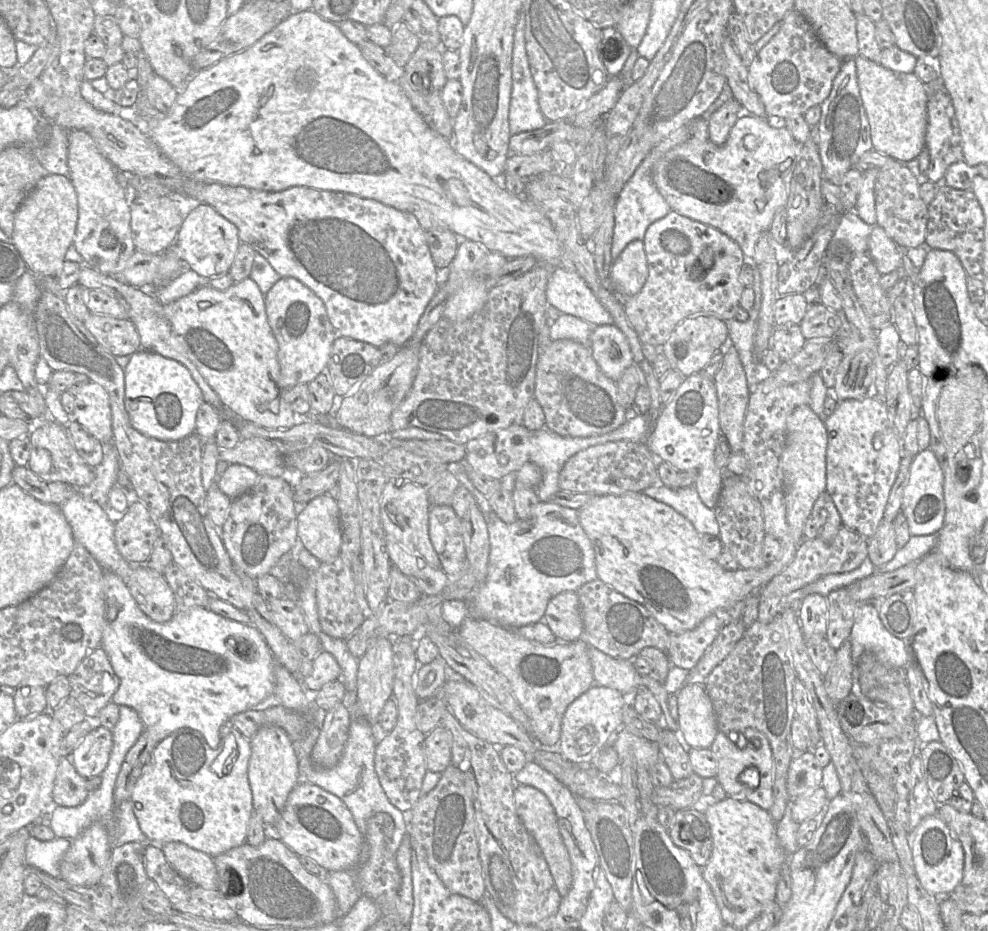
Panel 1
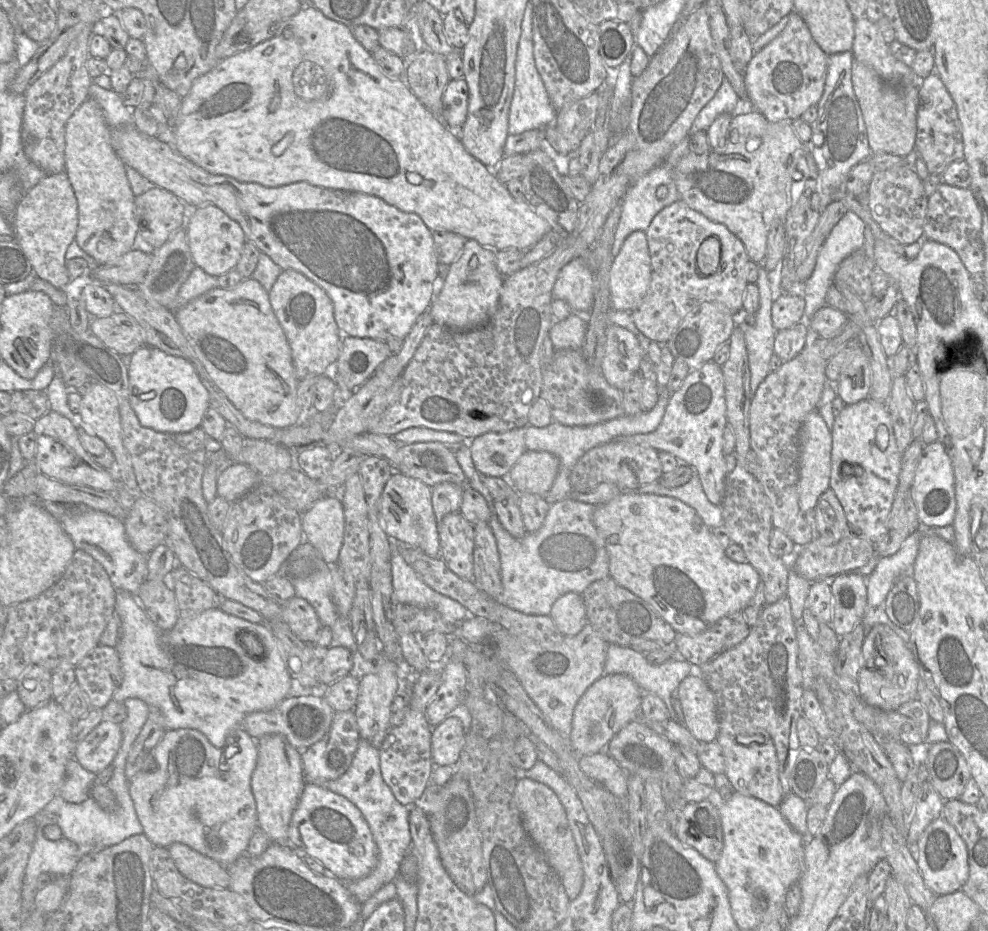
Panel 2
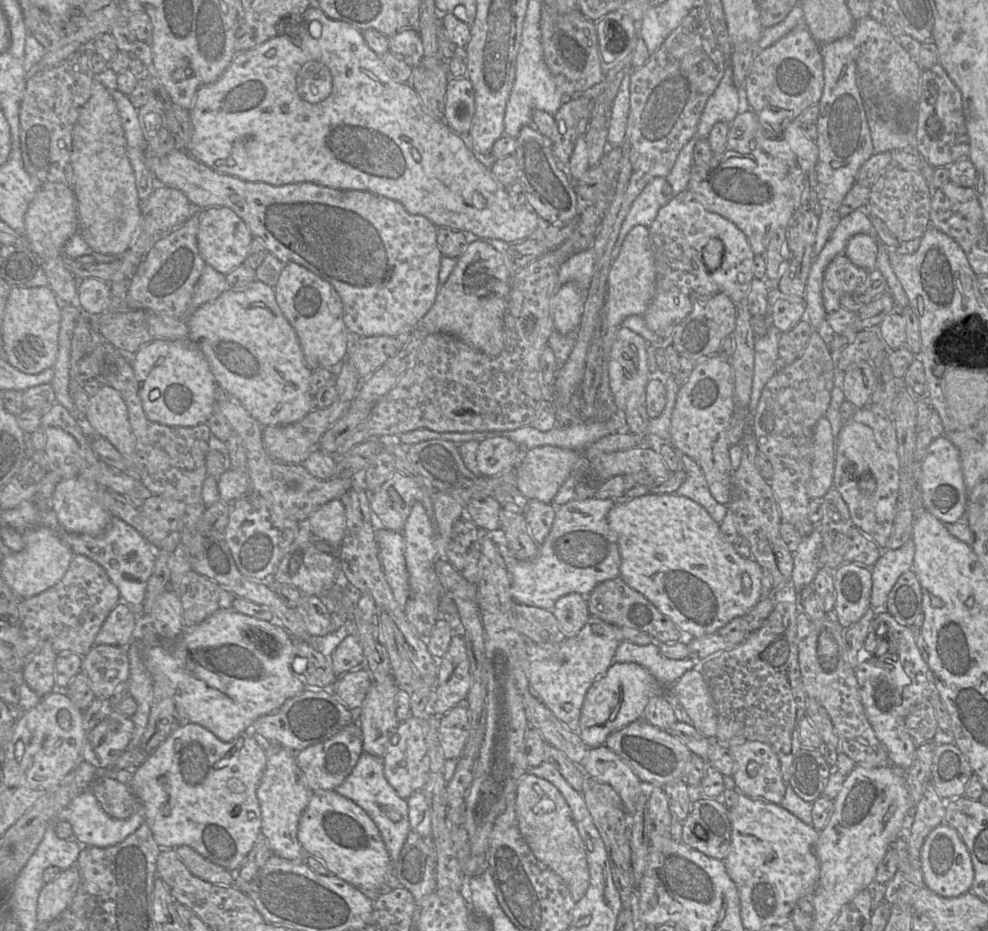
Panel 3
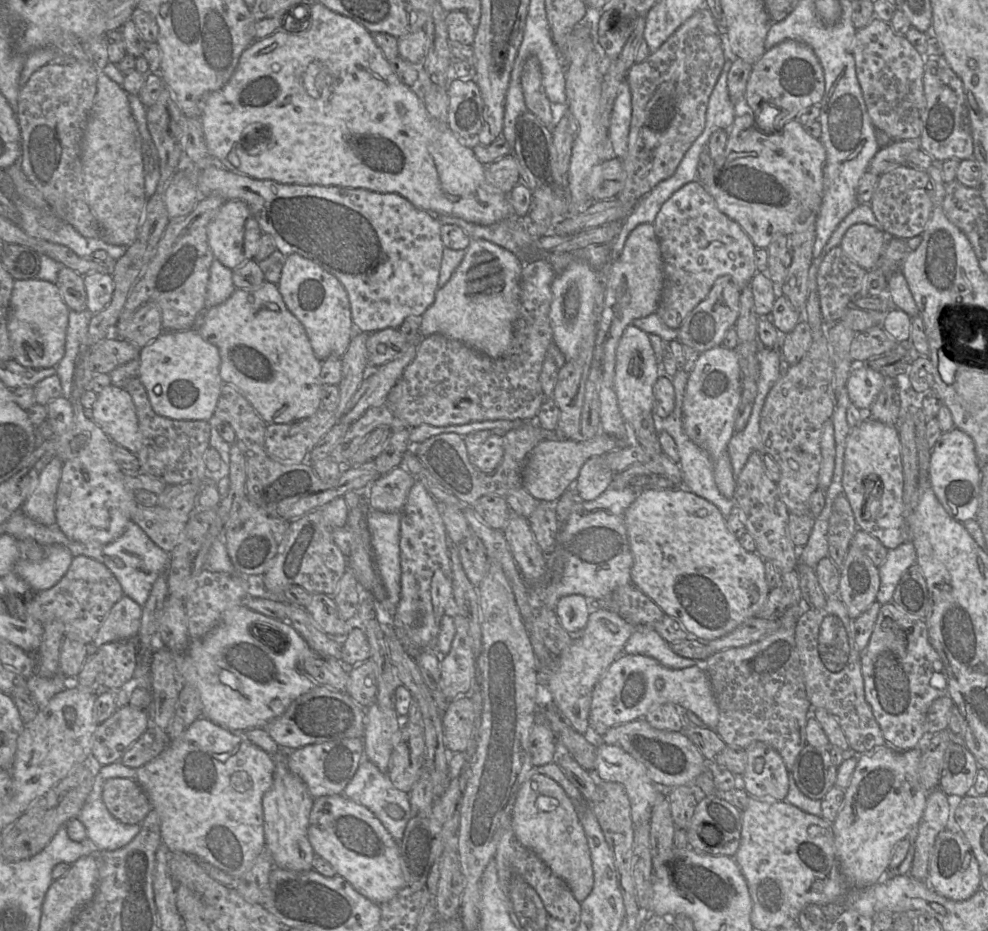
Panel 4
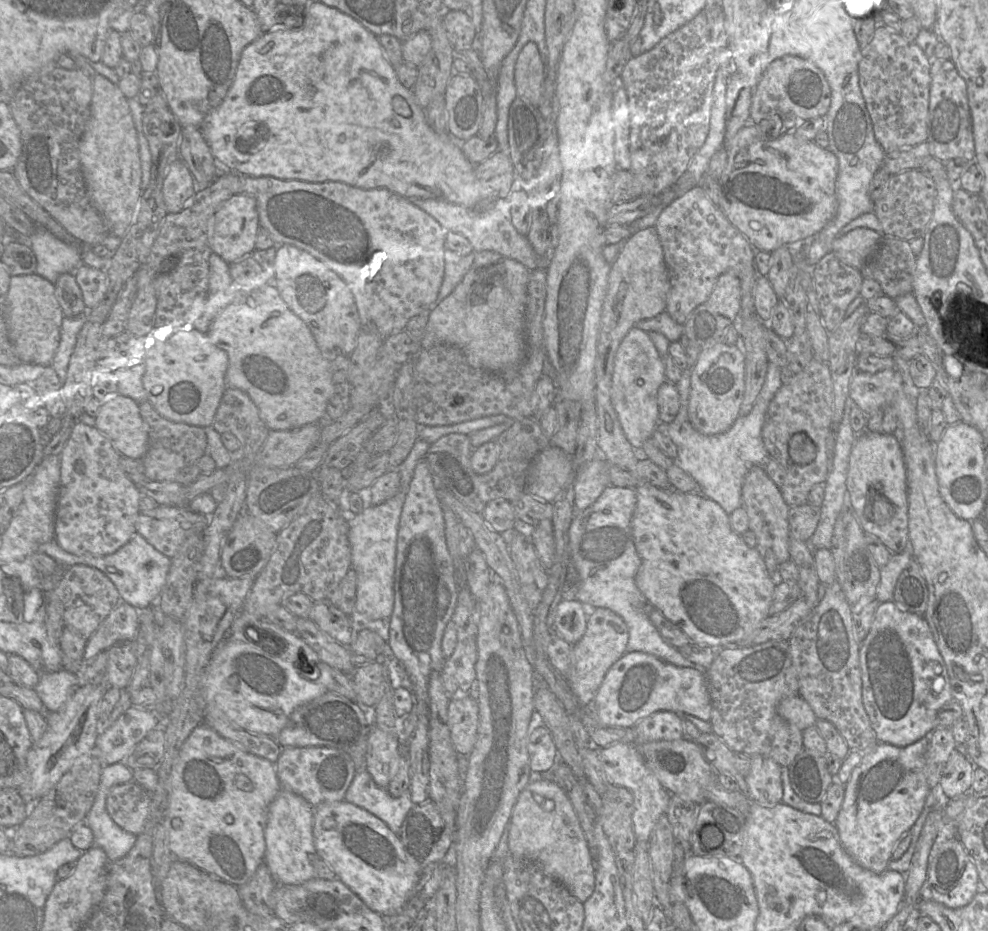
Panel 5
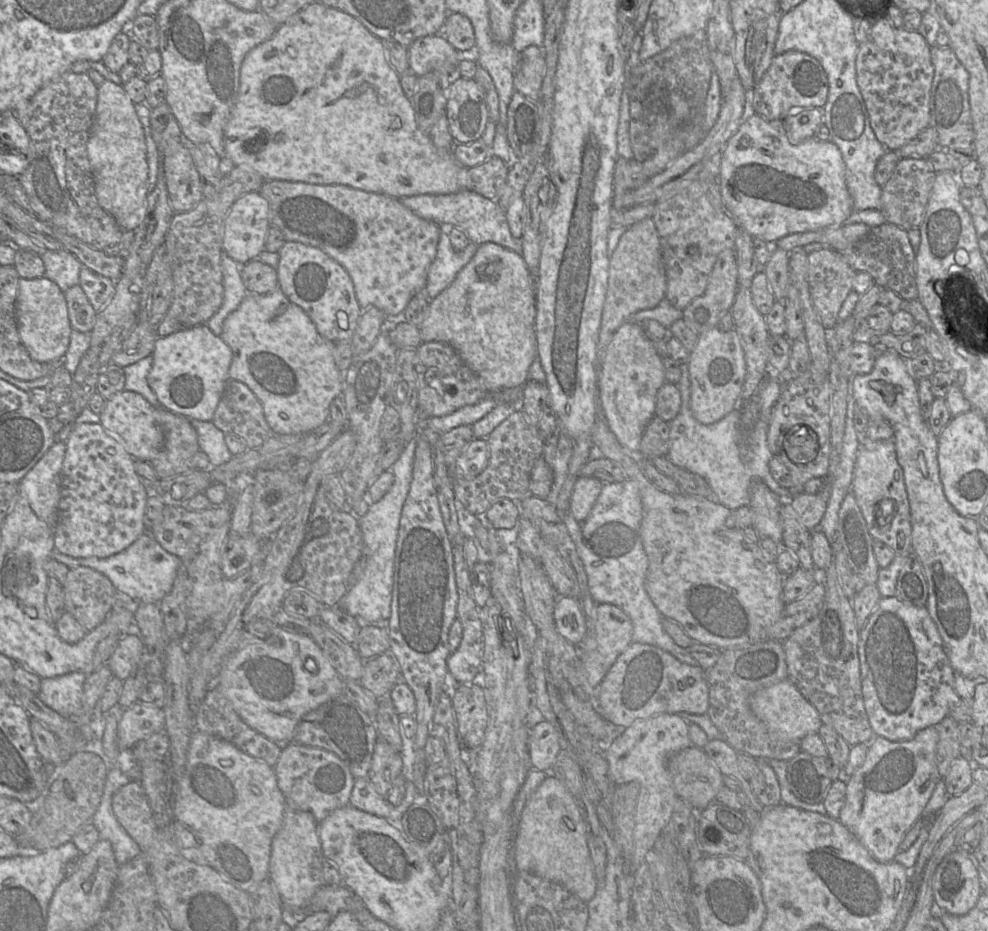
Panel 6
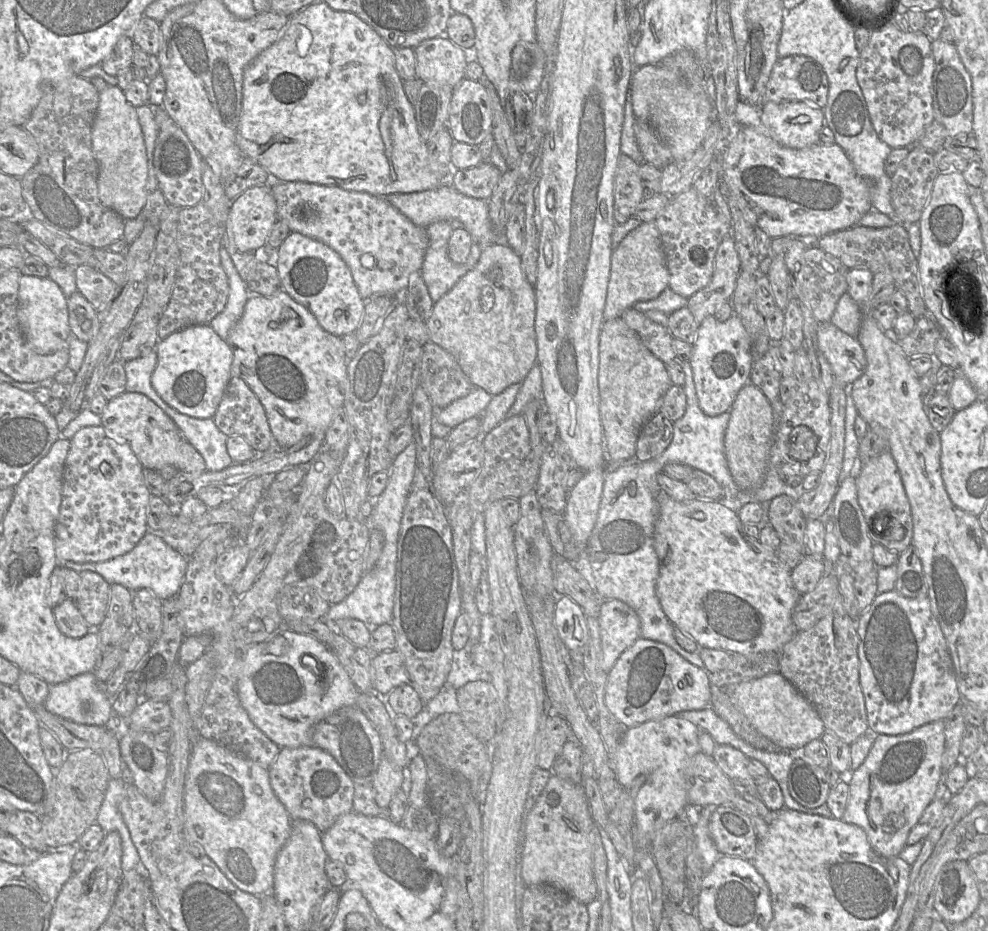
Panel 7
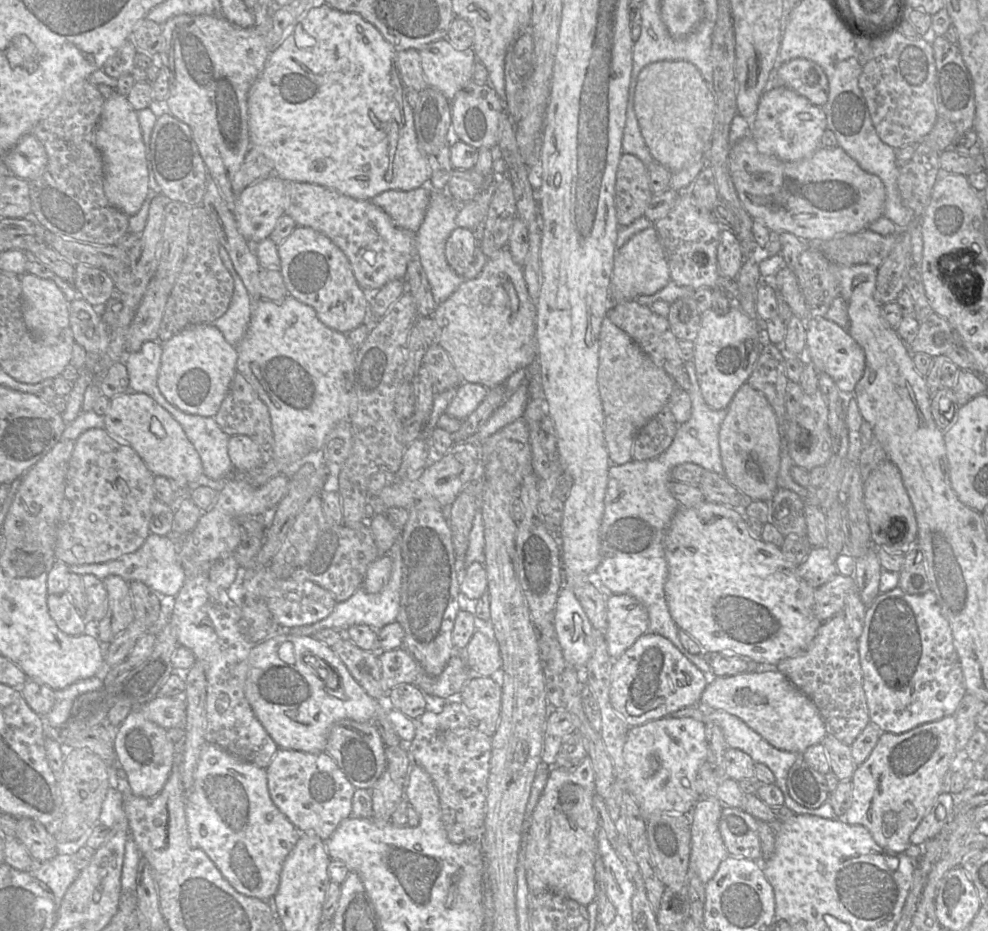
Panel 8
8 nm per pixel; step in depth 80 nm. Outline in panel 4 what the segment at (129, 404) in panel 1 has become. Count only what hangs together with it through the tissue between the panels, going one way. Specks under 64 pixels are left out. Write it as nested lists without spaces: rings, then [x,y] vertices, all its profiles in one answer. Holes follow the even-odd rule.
[[[187,329],[182,331],[163,331],[155,340],[153,340],[152,342],[150,342],[149,344],[147,344],[146,346],[140,349],[138,360],[140,364],[139,371],[138,371],[138,378],[141,381],[147,393],[150,407],[156,416],[164,420],[175,421],[175,422],[212,422],[213,421],[213,415],[215,412],[217,401],[218,401],[222,386],[224,384],[224,382],[222,381],[220,377],[221,359],[220,359],[218,348],[215,345],[204,340],[197,330]],[[155,386],[161,387],[160,392],[157,394],[153,390]]]

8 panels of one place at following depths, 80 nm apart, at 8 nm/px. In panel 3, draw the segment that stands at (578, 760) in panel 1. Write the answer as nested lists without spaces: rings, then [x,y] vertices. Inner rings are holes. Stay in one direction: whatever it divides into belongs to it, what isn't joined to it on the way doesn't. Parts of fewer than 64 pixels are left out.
[[[615,663],[588,689],[581,708],[577,734],[588,748],[603,745],[607,737],[642,718],[650,698],[664,694],[664,688],[639,664]]]

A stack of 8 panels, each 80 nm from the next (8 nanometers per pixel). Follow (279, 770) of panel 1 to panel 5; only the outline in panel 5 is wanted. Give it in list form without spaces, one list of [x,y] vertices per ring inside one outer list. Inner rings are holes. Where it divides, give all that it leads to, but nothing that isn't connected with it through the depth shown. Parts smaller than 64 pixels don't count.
[[[280,790],[269,805],[265,827],[265,863],[277,884],[297,885],[317,876],[318,855],[313,840],[314,807],[303,797]]]

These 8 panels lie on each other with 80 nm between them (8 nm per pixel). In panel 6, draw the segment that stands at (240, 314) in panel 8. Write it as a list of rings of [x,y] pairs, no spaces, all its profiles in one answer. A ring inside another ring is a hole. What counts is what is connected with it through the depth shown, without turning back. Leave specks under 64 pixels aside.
[[[222,250],[220,265],[223,273],[223,302],[216,313],[206,322],[206,325],[217,336],[222,333],[226,317],[238,308],[248,292],[240,275],[240,265],[244,264],[237,263]]]

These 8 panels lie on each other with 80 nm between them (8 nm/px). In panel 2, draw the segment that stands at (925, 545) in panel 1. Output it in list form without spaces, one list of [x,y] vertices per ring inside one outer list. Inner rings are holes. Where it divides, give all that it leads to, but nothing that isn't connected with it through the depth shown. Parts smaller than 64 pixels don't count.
[[[952,525],[911,533],[900,549],[891,556],[877,558],[873,571],[866,577],[867,605],[869,608],[883,606],[886,596],[895,582],[904,575],[909,575],[918,554],[922,533],[933,533],[953,543],[955,539]]]

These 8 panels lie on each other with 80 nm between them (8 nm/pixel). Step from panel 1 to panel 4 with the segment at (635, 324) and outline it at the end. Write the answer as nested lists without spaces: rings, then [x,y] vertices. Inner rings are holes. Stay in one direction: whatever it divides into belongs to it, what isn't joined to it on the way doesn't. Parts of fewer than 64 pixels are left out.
[[[697,179],[683,185],[663,203],[653,225],[663,260],[663,286],[656,313],[671,329],[679,329],[719,277],[730,276],[741,290],[750,285],[757,272],[756,248],[750,237],[719,211]]]

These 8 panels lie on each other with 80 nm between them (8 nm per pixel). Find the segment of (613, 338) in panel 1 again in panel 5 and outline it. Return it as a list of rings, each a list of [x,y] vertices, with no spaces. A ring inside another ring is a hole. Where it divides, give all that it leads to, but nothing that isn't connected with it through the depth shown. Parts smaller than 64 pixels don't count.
[[[632,327],[615,354],[611,401],[627,441],[635,450],[641,450],[643,443],[651,438],[655,426],[660,422],[657,404],[659,386],[668,381],[665,377],[662,357],[645,332]]]

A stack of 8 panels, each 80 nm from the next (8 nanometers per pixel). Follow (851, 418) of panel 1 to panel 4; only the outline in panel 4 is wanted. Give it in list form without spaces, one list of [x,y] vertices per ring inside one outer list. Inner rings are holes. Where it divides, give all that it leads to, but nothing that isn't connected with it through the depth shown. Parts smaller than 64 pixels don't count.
[[[863,417],[850,429],[844,454],[842,486],[857,524],[857,529],[877,538],[888,550],[906,541],[903,517],[903,466],[901,444],[895,425],[886,424],[870,417]],[[880,500],[875,519],[864,519],[867,503]]]

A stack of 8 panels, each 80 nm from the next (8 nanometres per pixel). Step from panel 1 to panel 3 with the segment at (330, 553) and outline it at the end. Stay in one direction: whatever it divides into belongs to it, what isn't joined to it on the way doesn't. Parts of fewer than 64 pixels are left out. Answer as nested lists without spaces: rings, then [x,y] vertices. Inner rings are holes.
[[[333,499],[314,511],[307,522],[315,539],[340,546],[346,528],[345,506],[340,499]]]

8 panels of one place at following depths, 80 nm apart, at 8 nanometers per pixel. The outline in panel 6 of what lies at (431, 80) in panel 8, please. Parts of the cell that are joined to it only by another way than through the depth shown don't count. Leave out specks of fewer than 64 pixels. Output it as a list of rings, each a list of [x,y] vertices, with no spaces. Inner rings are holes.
[[[428,35],[414,41],[408,48],[410,71],[423,76],[431,71],[458,75],[460,53],[443,35]]]

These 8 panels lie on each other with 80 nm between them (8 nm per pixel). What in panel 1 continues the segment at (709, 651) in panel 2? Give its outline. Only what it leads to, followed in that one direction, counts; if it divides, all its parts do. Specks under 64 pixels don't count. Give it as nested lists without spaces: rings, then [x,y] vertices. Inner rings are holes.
[[[711,614],[692,630],[671,632],[665,651],[671,666],[694,668],[723,627],[724,623]]]

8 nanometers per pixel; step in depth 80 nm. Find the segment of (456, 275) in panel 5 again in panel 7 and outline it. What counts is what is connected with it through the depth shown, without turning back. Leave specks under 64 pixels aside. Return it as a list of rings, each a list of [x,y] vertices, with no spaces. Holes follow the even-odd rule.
[[[437,221],[425,228],[428,235],[428,247],[420,271],[434,303],[450,291],[459,279],[477,264],[483,248],[481,244],[473,242],[467,261],[463,264],[453,263],[447,253],[448,242],[453,228],[454,223],[450,221]]]

